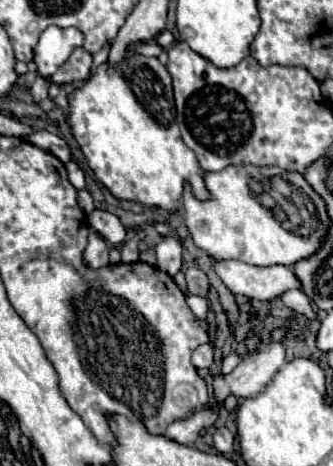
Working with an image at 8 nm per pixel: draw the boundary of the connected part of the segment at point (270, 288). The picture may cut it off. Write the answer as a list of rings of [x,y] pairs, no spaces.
[[[223,259],[223,261],[215,261],[213,269],[233,295],[243,295],[249,299],[271,301],[287,289],[301,287],[293,271],[285,265],[253,267],[243,261]]]

